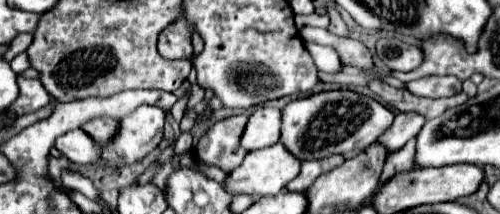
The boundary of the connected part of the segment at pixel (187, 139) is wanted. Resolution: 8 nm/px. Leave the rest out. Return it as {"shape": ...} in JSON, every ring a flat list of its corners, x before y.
{"shape":[[187,131,187,133,181,133,177,143,175,143,175,153,181,155,183,151,191,151,193,149,193,135]]}

